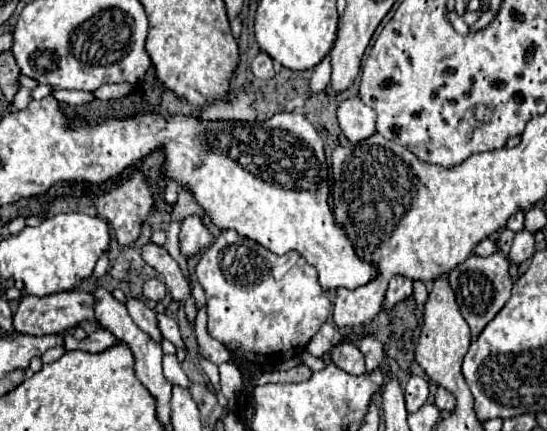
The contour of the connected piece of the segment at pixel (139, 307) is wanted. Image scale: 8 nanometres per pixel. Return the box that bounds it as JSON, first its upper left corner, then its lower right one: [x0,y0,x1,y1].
[126,297,164,343]

